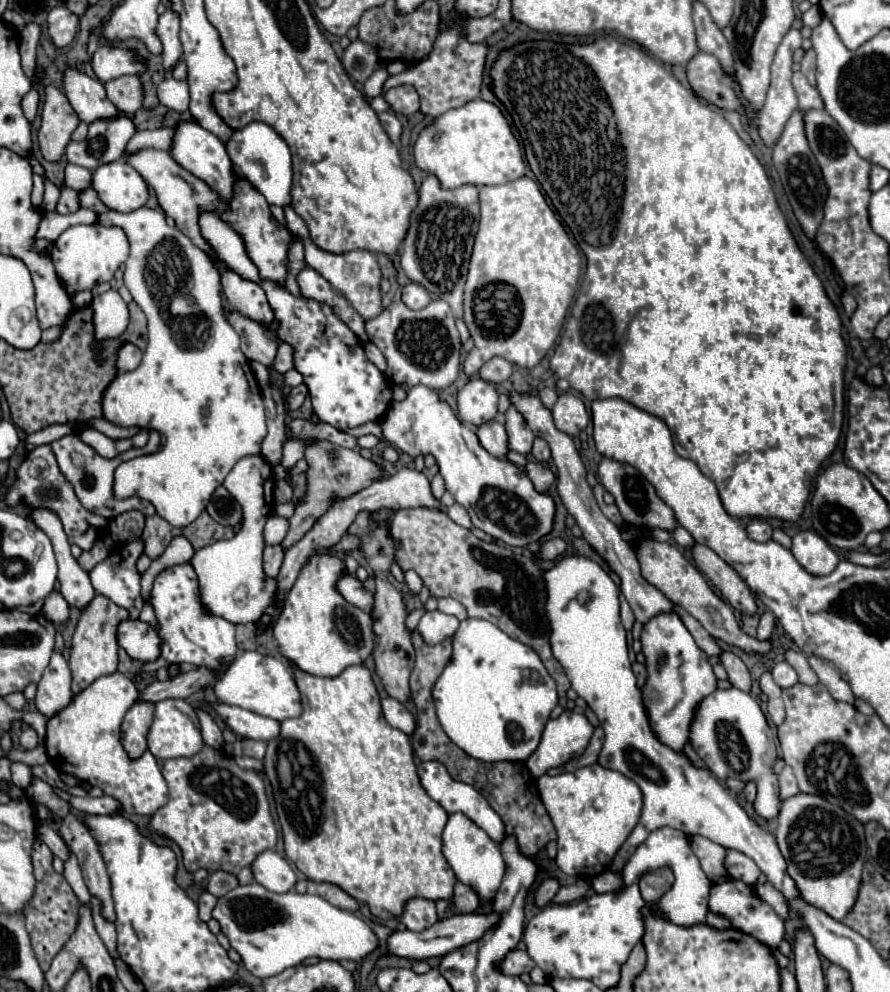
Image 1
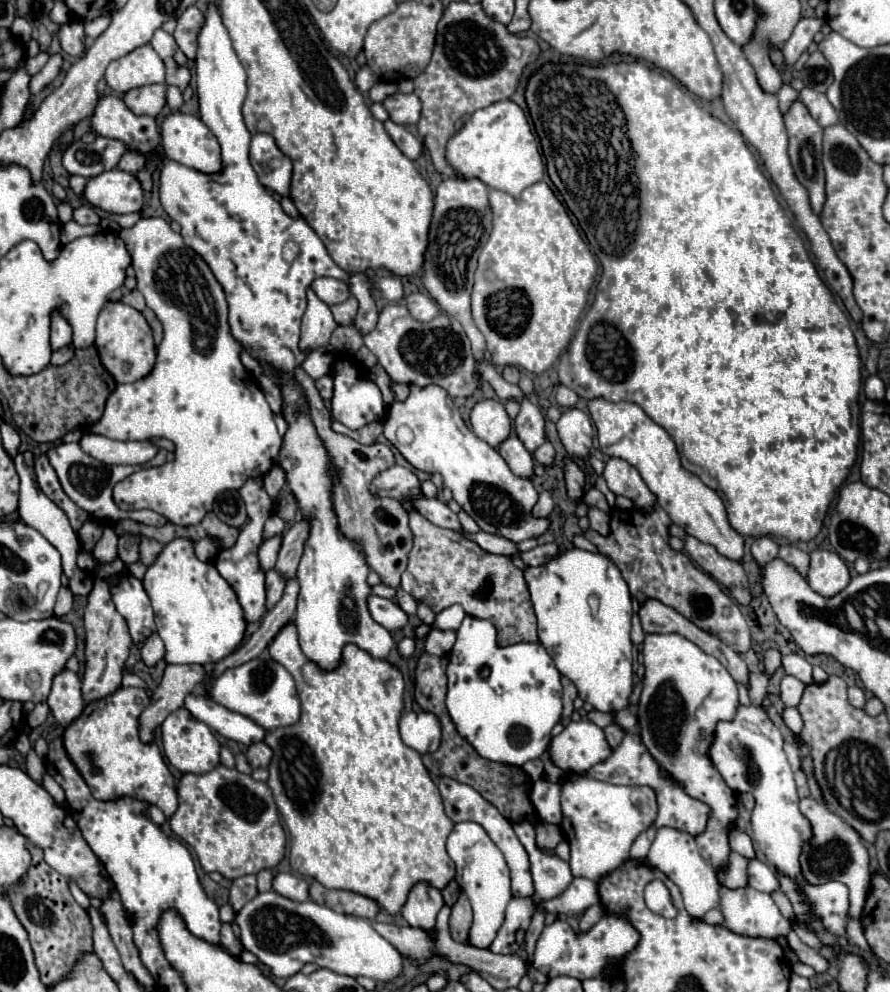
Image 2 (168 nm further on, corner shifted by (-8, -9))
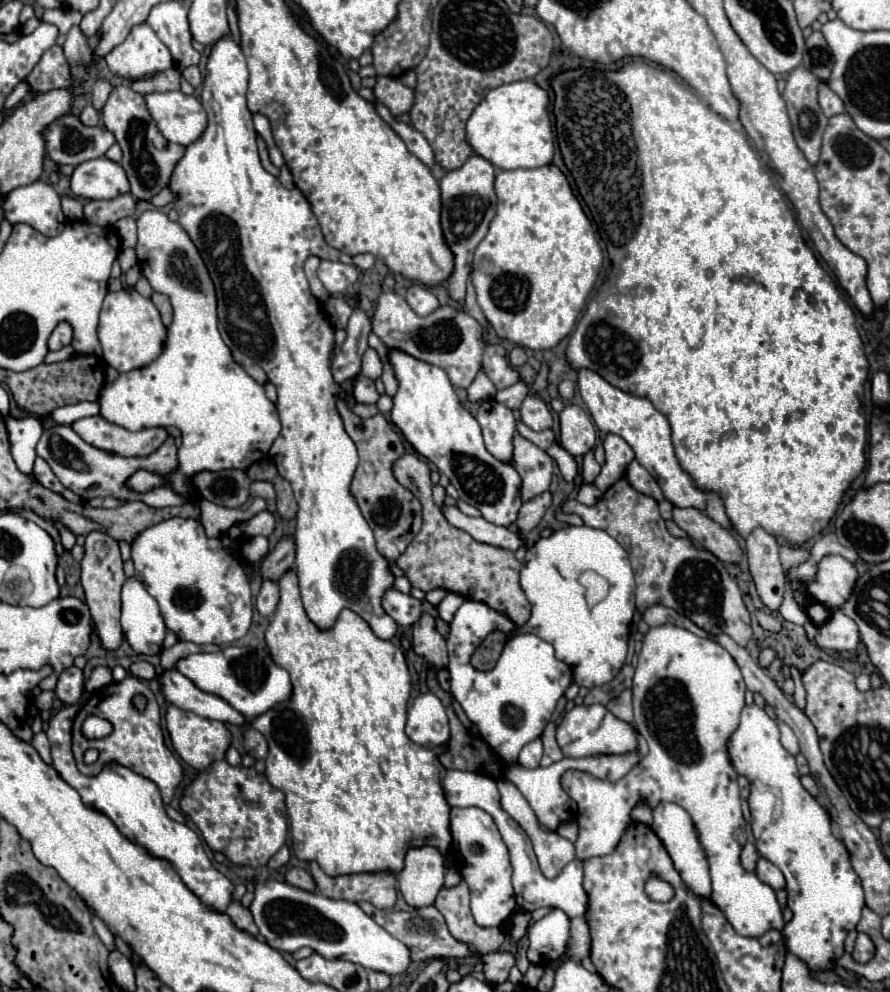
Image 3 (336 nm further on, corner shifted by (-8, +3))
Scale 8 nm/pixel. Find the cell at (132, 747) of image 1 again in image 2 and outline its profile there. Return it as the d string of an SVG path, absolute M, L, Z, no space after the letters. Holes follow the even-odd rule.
M166 665L158 689L152 693L150 705L140 717L140 737L144 743L154 739L154 729L178 707L184 705L186 695L194 691L206 677L204 665Z

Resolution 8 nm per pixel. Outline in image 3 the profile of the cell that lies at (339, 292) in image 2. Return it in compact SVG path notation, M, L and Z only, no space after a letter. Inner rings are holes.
M322 261L318 267L318 279L322 281L328 293L340 295L346 293L348 287L352 287L352 283L358 279L358 271L354 265Z

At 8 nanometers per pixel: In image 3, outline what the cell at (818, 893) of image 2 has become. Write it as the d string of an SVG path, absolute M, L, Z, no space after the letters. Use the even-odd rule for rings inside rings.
M746 705L740 715L740 725L728 739L728 755L738 775L750 781L750 811L752 811L752 833L756 837L758 853L772 861L786 877L788 909L794 913L792 921L782 929L786 947L790 953L798 955L812 971L830 969L832 961L844 953L846 933L852 931L860 919L864 907L862 885L858 875L850 865L848 851L842 841L838 841L830 831L830 817L818 805L818 801L800 785L800 773L794 757L782 747L780 731L772 717L766 715L758 705Z

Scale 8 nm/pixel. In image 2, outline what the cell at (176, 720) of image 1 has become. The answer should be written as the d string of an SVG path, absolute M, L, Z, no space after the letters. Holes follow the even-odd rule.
M184 707L172 711L164 723L162 723L162 745L164 753L178 771L182 773L196 773L204 775L206 771L212 771L220 763L220 741L210 731L208 725L196 721Z

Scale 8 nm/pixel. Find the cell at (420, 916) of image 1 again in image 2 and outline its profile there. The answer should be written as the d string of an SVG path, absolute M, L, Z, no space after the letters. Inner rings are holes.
M416 883L400 913L412 927L432 929L442 905L442 893L436 887L430 887L428 883Z

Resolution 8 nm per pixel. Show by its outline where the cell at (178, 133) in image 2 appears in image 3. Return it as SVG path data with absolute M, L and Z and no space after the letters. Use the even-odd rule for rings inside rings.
M182 91L146 95L146 105L160 133L178 145L190 145L206 131L206 111L202 103Z

